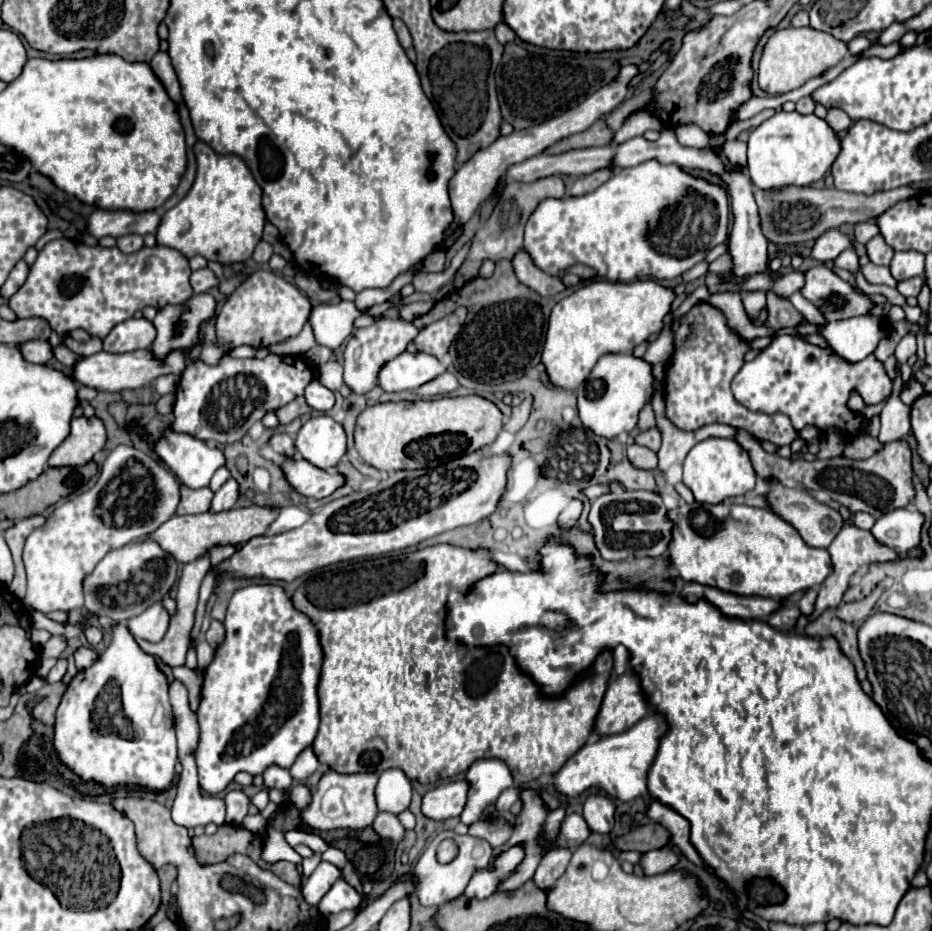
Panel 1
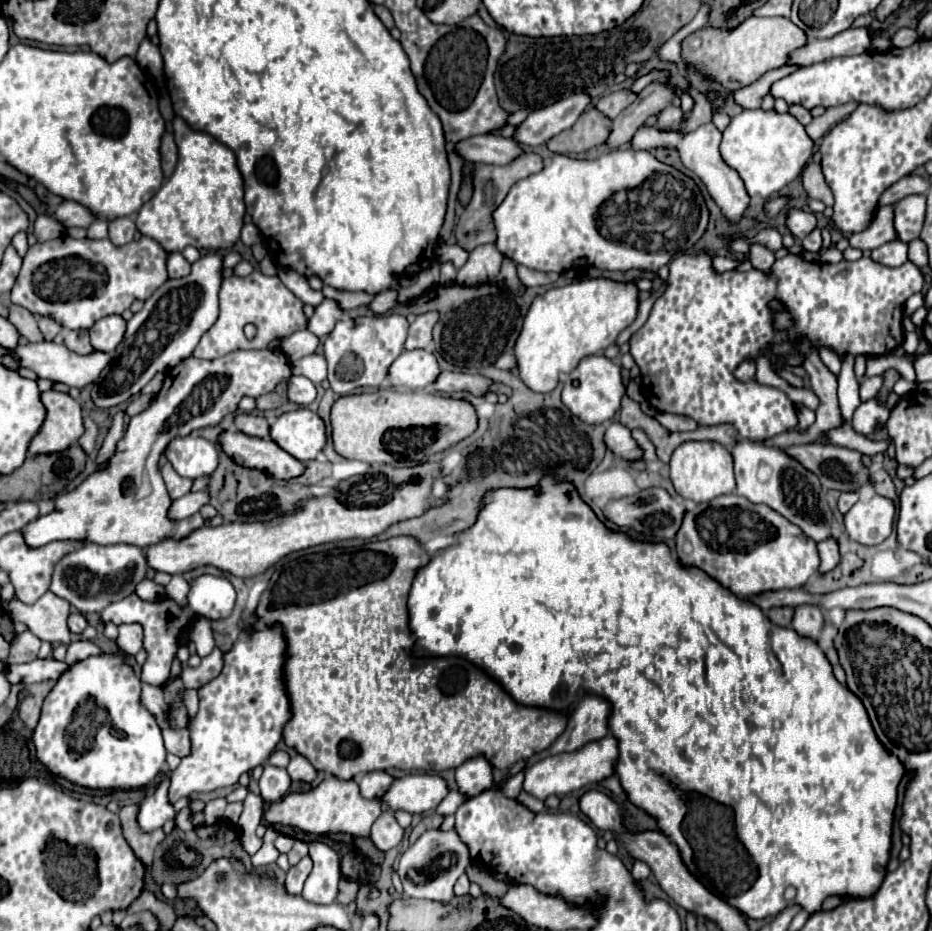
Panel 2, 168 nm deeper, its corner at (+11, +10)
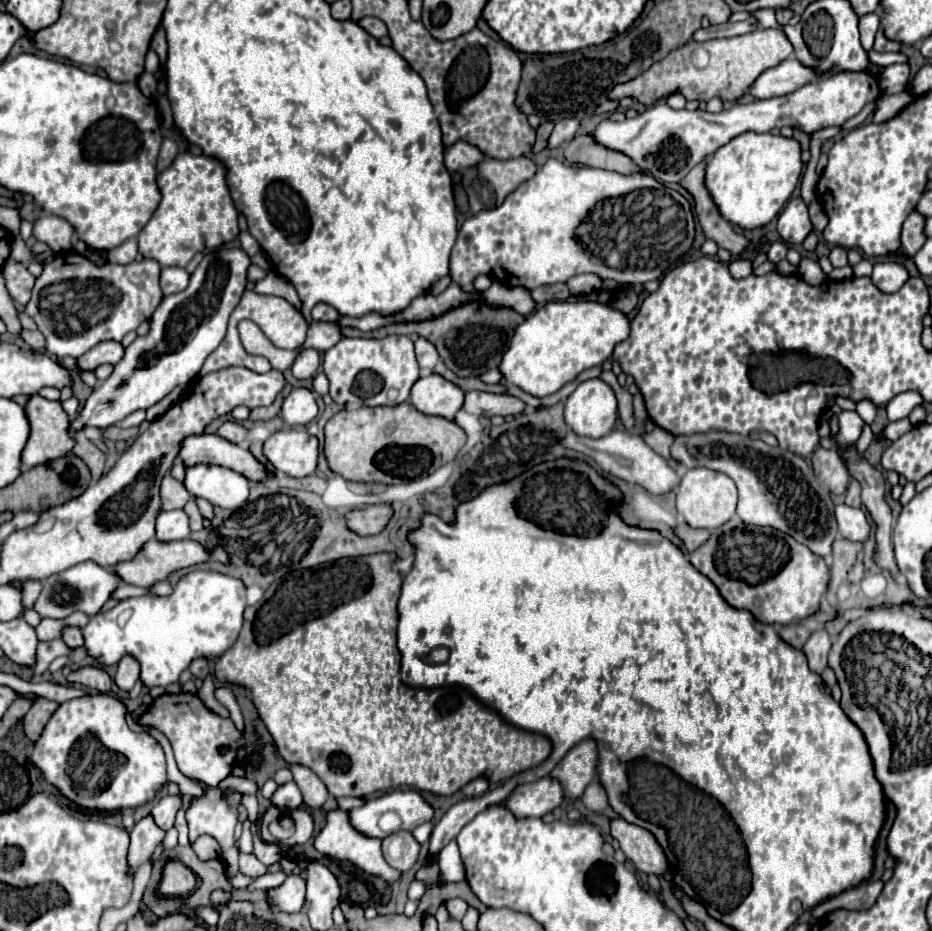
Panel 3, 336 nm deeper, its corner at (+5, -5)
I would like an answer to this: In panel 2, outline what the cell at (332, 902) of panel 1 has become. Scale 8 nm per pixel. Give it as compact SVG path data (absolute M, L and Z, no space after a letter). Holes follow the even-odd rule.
M309 843L309 857L313 859L313 871L305 881L303 897L311 903L329 905L337 897L337 885L341 879L339 855L325 843Z

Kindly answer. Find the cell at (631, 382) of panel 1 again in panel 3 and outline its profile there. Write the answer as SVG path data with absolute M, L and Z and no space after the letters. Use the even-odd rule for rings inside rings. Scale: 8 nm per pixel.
M599 378L581 382L565 402L565 424L579 436L605 436L615 426L615 420L615 394Z

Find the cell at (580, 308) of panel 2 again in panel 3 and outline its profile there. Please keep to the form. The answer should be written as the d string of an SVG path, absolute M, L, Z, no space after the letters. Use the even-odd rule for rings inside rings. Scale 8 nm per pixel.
M587 300L547 302L515 328L509 348L501 358L499 372L505 382L519 386L535 398L545 398L571 382L579 372L609 360L615 344L623 342L629 330L629 318L607 304Z

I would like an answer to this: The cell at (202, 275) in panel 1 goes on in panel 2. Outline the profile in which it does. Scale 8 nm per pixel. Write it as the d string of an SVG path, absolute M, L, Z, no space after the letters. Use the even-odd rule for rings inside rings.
M171 253L167 261L167 271L171 279L179 279L191 273L191 263L181 253Z

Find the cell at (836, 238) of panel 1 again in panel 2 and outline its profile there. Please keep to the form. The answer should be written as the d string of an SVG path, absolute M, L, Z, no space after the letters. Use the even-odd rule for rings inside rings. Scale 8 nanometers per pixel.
M791 209L791 211L789 211L789 217L787 217L787 227L789 227L789 231L791 231L795 237L805 239L805 237L817 227L817 219L815 219L813 213Z

